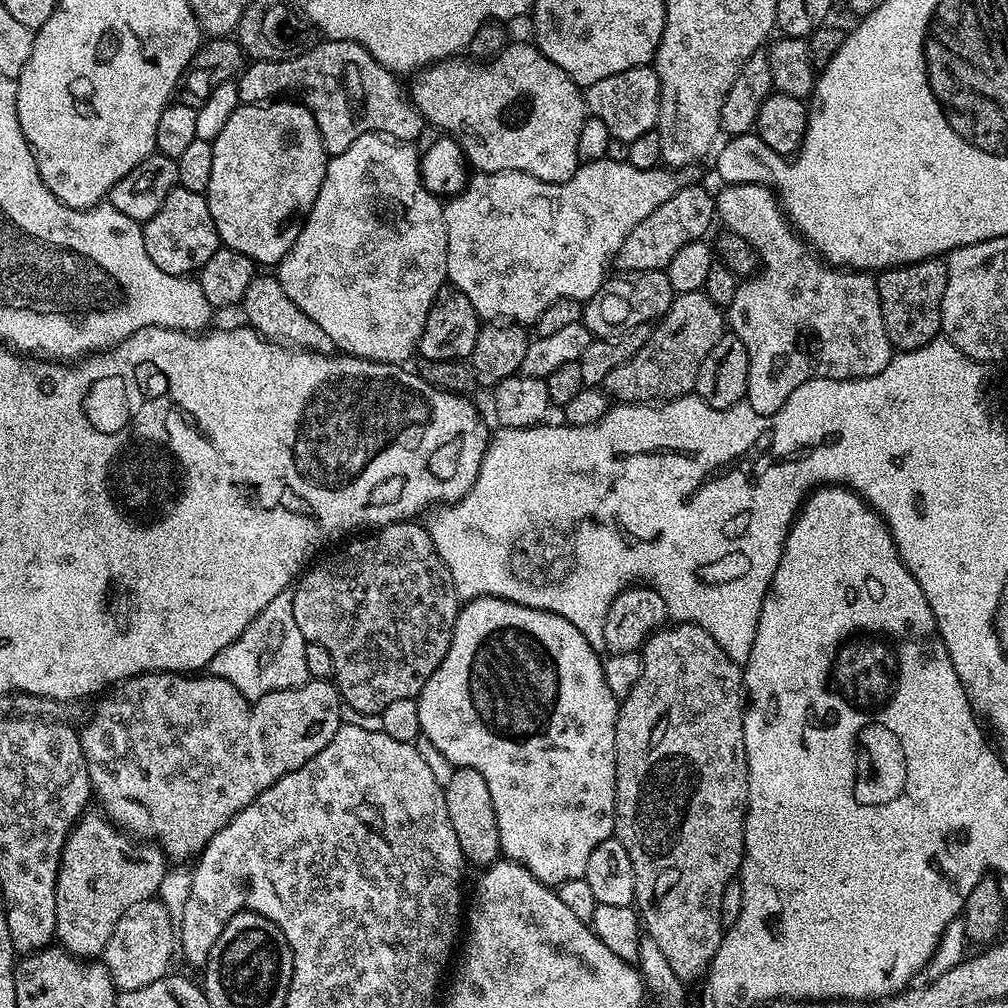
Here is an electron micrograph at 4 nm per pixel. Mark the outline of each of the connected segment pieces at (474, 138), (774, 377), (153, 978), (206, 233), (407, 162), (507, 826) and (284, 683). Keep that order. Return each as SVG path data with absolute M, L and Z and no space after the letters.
M532 42L509 43L487 62L460 59L464 58L439 60L411 77L412 105L424 115L425 121L455 139L476 172L525 172L551 184L569 180L581 165L578 134L582 134L586 107L585 93L568 77L566 70L554 66Z
M730 184L715 193L716 216L725 229L746 238L755 250L759 271L741 279L734 302L726 305L726 324L731 335L742 338L750 362L747 404L769 416L786 398L811 380L865 380L886 370L894 349L882 322L876 276L864 270L838 268L825 262L808 247L807 240L792 226L775 192L762 184Z
M155 898L138 902L114 926L110 942L106 942L102 962L108 968L113 984L119 991L142 990L169 974L172 967L172 951L178 948L178 932L166 914L166 906Z
M179 186L170 190L166 202L162 202L162 210L158 210L143 229L146 254L150 254L154 266L158 266L158 270L166 270L166 274L186 276L199 273L201 266L222 247L214 218L210 218L207 195Z
M368 132L365 136L359 136L354 142L350 142L350 146L342 150L342 154L331 157L326 166L326 178L322 178L322 186L314 198L314 206L308 212L294 246L290 246L290 250L281 258L274 272L282 290L286 290L286 298L290 298L290 302L294 302L294 306L298 306L298 310L302 310L306 318L312 318L318 326L322 326L322 330L326 330L326 334L341 353L387 364L404 364L412 355L414 357L417 355L422 338L422 326L426 326L426 314L430 314L434 298L440 289L445 287L448 279L444 204L423 185L420 177L421 153L417 150L415 152L412 148L415 147L411 143Z
M477 596L475 600L467 601L457 614L446 658L442 658L438 670L434 670L422 686L416 705L423 739L429 740L453 766L478 770L478 774L486 778L490 802L494 802L494 814L498 818L501 853L549 886L559 886L568 880L583 880L586 862L590 862L594 846L609 839L616 830L616 719L620 705L610 686L606 686L601 653L586 642L582 630L578 630L574 622L566 622L566 618L553 612L522 606L497 596Z
M285 591L278 594L274 602L270 602L254 622L250 622L250 626L246 626L234 643L212 659L210 672L233 684L251 701L283 688L297 688L310 679L306 670L305 643L302 630L298 630L298 622L294 622L292 597Z

